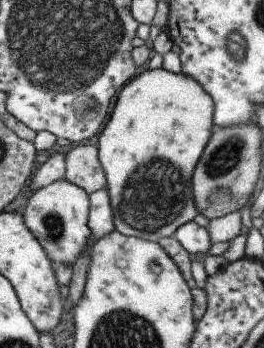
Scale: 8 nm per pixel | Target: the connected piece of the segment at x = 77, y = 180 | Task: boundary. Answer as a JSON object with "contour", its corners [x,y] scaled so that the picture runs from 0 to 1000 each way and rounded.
{"contour":[[[299,417],[254,440],[250,511],[345,560],[409,537],[409,506],[379,460],[379,425]]]}

